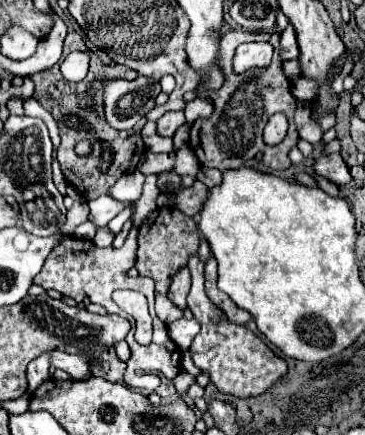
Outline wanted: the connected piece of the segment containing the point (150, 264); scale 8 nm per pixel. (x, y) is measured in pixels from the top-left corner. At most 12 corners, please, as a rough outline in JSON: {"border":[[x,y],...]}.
{"border":[[158,207],[140,225],[136,269],[156,281],[156,315],[182,317],[168,299],[198,249],[196,221]]}

